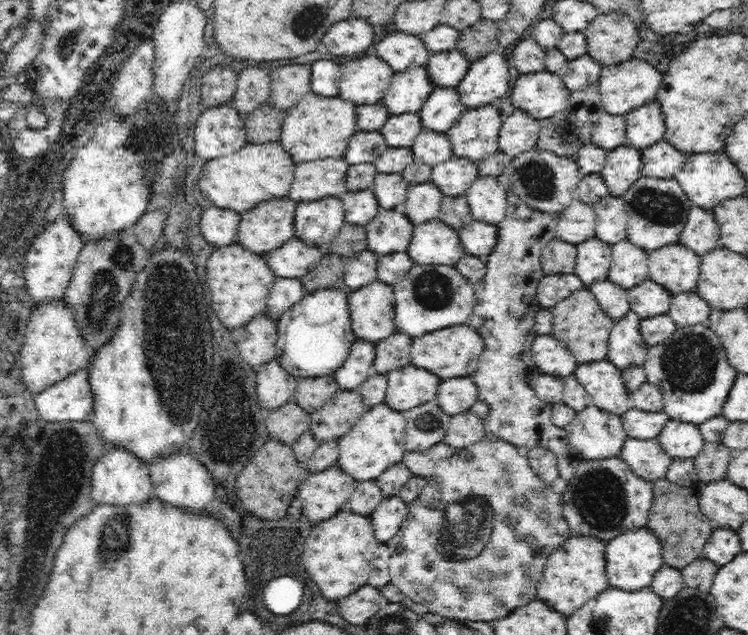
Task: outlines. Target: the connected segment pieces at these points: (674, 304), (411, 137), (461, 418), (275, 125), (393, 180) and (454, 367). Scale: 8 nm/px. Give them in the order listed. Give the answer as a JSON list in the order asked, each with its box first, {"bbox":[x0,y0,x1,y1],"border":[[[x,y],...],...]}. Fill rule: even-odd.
[{"bbox":[669,290,711,329],"border":[[[694,290],[689,293],[671,295],[669,315],[676,329],[694,325],[708,325],[711,307],[708,302]]]},{"bbox":[380,113,423,146],"border":[[[404,113],[397,117],[389,117],[380,130],[388,146],[410,146],[423,129],[418,113]]]},{"bbox":[443,409,485,450],"border":[[[470,409],[451,417],[443,441],[455,450],[464,450],[484,438],[485,428],[482,420],[476,411]]]},{"bbox":[244,102,287,144],"border":[[[268,102],[255,108],[244,118],[246,142],[260,144],[279,141],[287,114],[286,111],[278,111]]]},{"bbox":[373,172,409,210],"border":[[[400,172],[378,173],[373,182],[373,192],[380,210],[403,210],[409,188]]]},{"bbox":[409,322,484,381],"border":[[[468,322],[449,327],[449,329],[434,330],[433,333],[414,337],[411,340],[409,352],[411,364],[418,366],[419,369],[428,369],[440,381],[454,377],[471,376],[476,370],[480,355],[484,350],[482,337]]]}]

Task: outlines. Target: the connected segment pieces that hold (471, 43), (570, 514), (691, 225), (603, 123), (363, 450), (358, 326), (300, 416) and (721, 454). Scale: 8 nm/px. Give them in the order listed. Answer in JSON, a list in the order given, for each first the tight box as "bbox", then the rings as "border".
[{"bbox":[458,18,498,64],"border":[[[481,18],[470,28],[459,31],[458,47],[472,64],[498,49],[497,22]]]},{"bbox":[561,456,653,540],"border":[[[620,456],[600,460],[580,460],[572,478],[561,494],[563,520],[570,528],[573,537],[594,537],[612,540],[630,530],[647,527],[648,516],[653,502],[653,482],[636,476]]]},{"bbox":[679,205,719,256],"border":[[[693,205],[680,233],[679,243],[702,256],[716,248],[718,239],[719,224],[714,218],[713,209]]]},{"bbox":[591,113,626,152],"border":[[[602,113],[591,132],[592,143],[607,152],[610,149],[616,149],[617,146],[624,145],[626,140],[625,122],[624,116]]]},{"bbox":[338,402,406,482],"border":[[[386,402],[374,405],[338,439],[339,467],[358,482],[376,480],[386,469],[403,460],[405,430],[406,417],[402,411],[391,409]]]},{"bbox":[347,280,396,344],"border":[[[376,280],[358,290],[350,290],[347,305],[356,340],[376,344],[396,332],[393,285]]]},{"bbox":[266,400,311,446],"border":[[[294,400],[282,405],[280,409],[270,410],[266,421],[268,436],[292,446],[305,430],[310,429],[310,416],[311,413]]]},{"bbox":[693,440,732,485],"border":[[[722,440],[717,443],[705,443],[693,458],[699,485],[726,478],[732,455],[731,448],[726,447]]]}]

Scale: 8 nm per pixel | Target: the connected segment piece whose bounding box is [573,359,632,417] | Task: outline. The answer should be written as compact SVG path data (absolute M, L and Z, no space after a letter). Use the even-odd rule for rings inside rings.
M607 359L580 363L573 373L590 394L593 403L602 410L613 411L619 417L624 411L630 410L632 402L624 387L620 369Z

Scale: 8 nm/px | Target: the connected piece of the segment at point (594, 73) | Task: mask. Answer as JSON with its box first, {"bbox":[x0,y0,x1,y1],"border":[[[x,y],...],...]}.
{"bbox":[560,52,604,92],"border":[[[587,52],[575,60],[567,60],[566,67],[560,71],[561,80],[570,92],[585,90],[588,86],[598,84],[604,66]]]}

